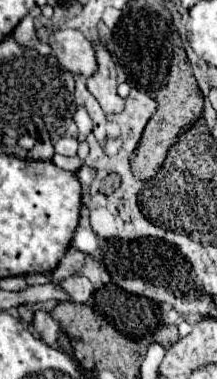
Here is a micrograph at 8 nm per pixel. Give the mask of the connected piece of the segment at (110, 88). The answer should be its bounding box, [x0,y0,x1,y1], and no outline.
[87,42,125,114]

